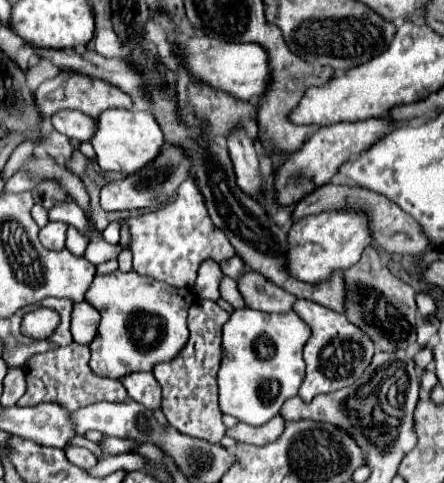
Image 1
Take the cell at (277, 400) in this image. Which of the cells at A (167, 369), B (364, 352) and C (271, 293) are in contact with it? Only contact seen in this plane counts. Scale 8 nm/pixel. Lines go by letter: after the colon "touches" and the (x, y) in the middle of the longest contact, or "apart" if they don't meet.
A: touches (219, 365)
B: touches (303, 347)
C: touches (268, 313)

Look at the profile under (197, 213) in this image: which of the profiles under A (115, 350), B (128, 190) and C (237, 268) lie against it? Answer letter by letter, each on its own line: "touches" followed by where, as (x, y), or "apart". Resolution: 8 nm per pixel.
A: touches (160, 280)
B: touches (170, 202)
C: touches (227, 259)

